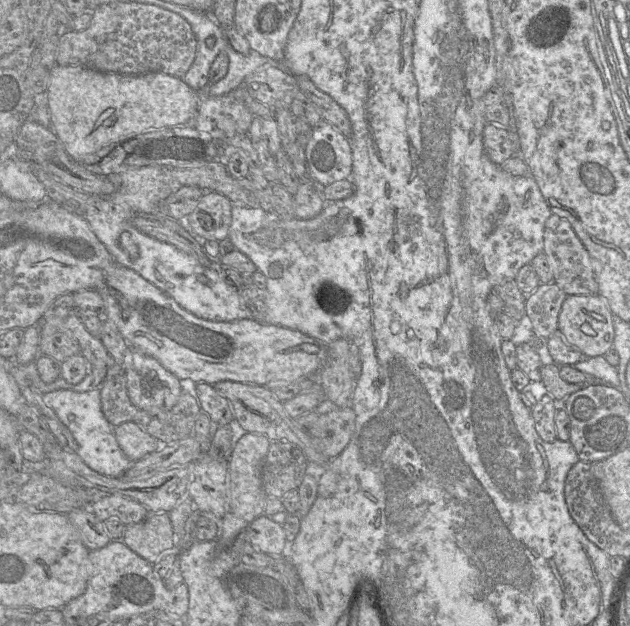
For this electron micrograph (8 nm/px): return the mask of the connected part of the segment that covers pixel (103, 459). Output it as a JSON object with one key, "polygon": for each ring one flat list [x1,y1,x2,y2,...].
{"polygon":[[100,387,86,392,60,389,45,393,42,398,69,429,77,444,76,453,92,470,105,476,119,477,132,465,133,462,124,455,116,440,116,427,107,421,102,412]]}

